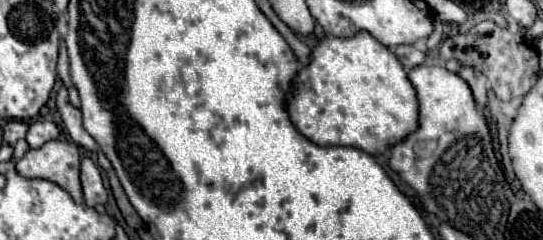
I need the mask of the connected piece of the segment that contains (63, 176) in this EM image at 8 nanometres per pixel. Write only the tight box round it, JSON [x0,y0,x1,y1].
[16,140,84,202]

